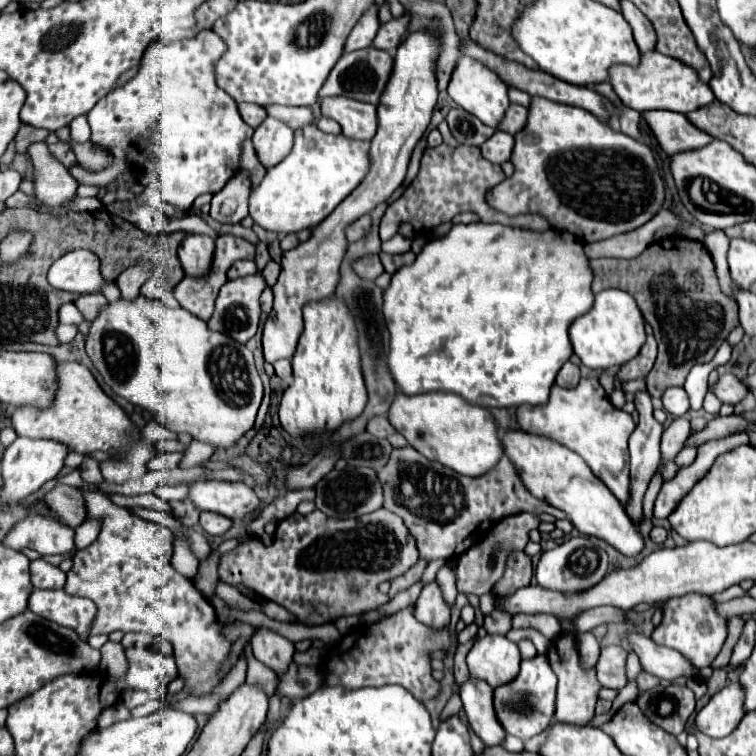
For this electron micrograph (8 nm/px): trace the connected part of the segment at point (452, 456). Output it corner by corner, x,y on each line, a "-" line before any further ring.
427,392
419,396
397,394
389,408
389,420
395,430
405,436
409,446
427,460
441,462
465,476
483,476
505,456
491,412
471,406
461,396
449,392

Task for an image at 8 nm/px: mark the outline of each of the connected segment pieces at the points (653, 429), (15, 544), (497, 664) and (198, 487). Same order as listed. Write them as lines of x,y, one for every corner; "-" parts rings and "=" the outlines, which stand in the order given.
647,392
635,394
635,408
639,412
639,424
629,438
631,500
627,506
627,514
637,524
639,518
643,516
643,512
641,512
643,494
661,460
659,440
661,440
663,426
653,418
653,406
651,406
651,398
=
29,512
3,538
3,544
13,550
33,548
39,554
65,554
75,548
73,528
63,524
53,514
=
499,634
479,638
467,654
469,672
481,680
487,680
491,688
513,680
519,674
519,662
519,646
=
195,482
189,486
189,500
197,510
209,510
241,522
249,512
259,508
259,498
253,488
243,482

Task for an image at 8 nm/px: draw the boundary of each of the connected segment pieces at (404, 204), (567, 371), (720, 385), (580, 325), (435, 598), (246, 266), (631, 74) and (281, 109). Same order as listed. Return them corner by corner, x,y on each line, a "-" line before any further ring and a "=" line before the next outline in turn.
441,144
437,148
427,148
421,158
421,168
415,180
407,186
401,198
389,204
387,212
381,218
379,236
381,240
389,240
397,234
399,224
407,222
415,230
431,230
437,228
443,222
453,220
453,216
461,212
475,212
483,222
497,222
511,228
525,228
533,232
545,232
549,230
547,220
535,214
519,214
519,216
507,216
495,208
491,208
485,200
485,194
495,188
505,178
501,166
495,166
487,160
483,160
477,146
459,146
451,148
447,144
=
571,362
563,364
563,368
557,374
555,384
561,388
575,388
577,382
579,382
579,366
573,366
=
733,374
719,376
719,380
715,384
711,384
709,388
725,404
737,404
743,398
743,392
747,392
743,382
739,378
735,378
=
611,288
595,294
593,308
569,326
569,338
573,344
573,352
581,358
583,366
605,370
615,364
625,364
633,356
637,356
639,348
645,342
645,324
635,300
631,300
627,292
=
431,582
421,590
421,596
413,608
413,616
433,630
443,630
449,624
449,606
443,602
437,582
=
239,260
231,266
231,270
227,272
229,280
235,280
235,278
243,278
243,276
251,276
251,274
257,274
257,266
253,260
=
645,52
641,54
639,66
615,64
609,68
609,82
619,96
619,100
637,112
649,110
673,110
673,112
693,112
695,108
707,106
715,100
709,84
703,84
693,68
687,68
683,62
663,56
659,52
=
267,106
267,114
269,116
275,116
277,120
285,120
287,126
291,126
293,130
301,130
309,124
315,124
315,116
313,116
313,110
303,106
303,108
293,108
293,106

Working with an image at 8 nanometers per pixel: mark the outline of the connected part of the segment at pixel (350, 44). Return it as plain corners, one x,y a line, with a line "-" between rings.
371,8
371,12
365,12
363,18
359,20
359,24
355,24
355,28
351,30
347,42
345,42
345,50
343,52
353,52
359,48
369,48
377,36
379,30
379,20
377,20
377,8

